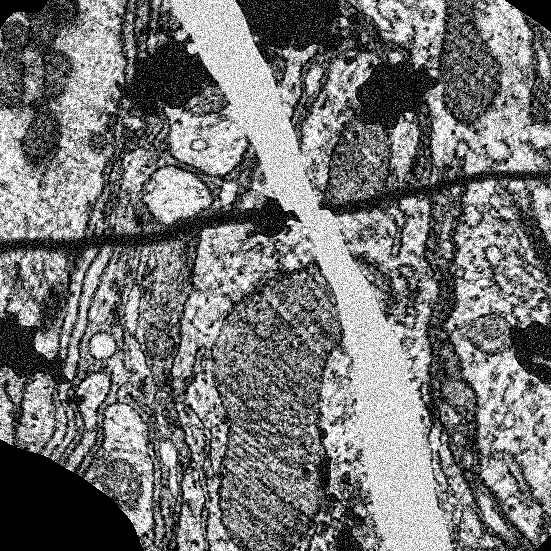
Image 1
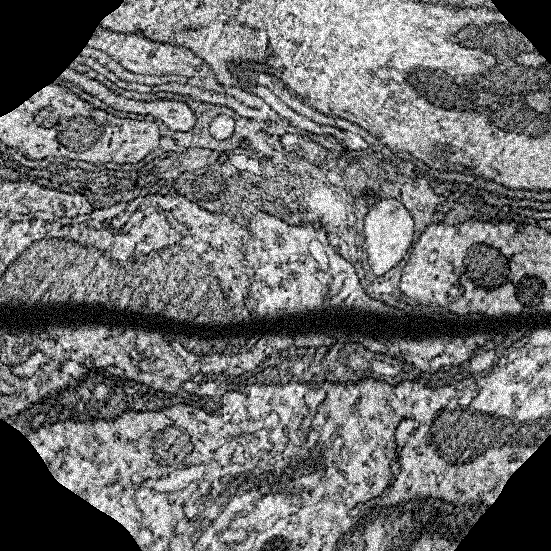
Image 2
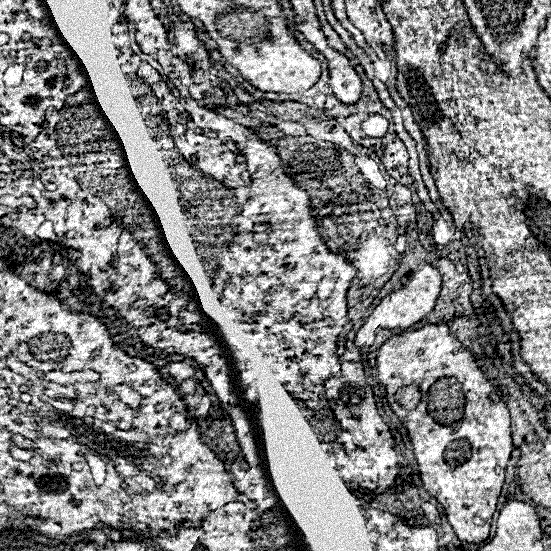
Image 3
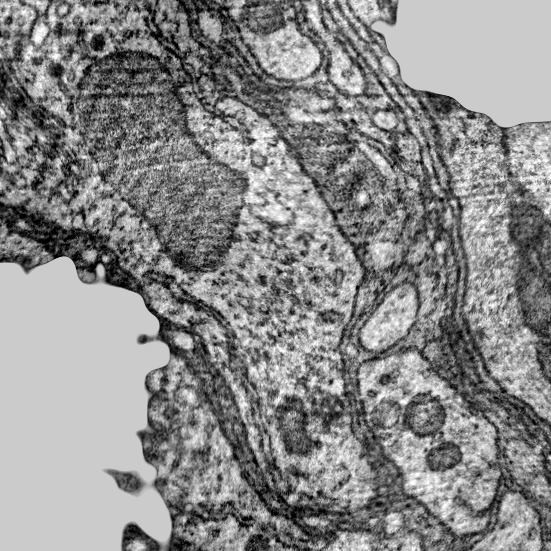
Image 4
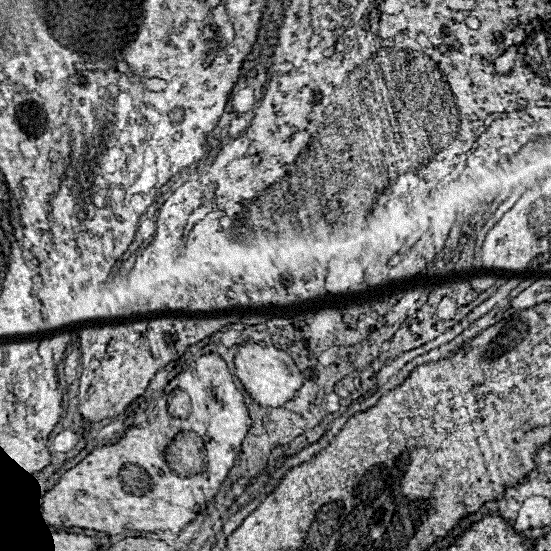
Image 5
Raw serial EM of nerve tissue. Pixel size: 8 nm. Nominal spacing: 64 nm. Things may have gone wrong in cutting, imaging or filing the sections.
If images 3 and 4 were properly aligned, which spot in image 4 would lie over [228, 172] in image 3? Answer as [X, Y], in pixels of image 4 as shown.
[239, 152]

